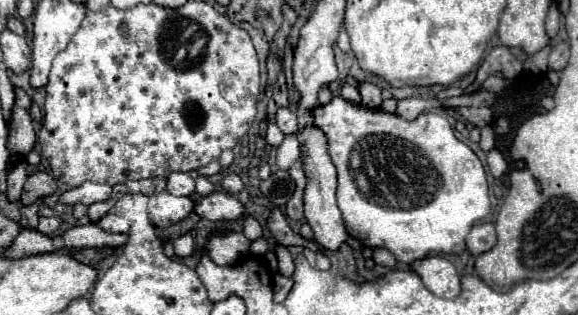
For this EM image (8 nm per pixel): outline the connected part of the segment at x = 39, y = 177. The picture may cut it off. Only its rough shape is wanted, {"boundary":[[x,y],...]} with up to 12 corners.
{"boundary":[[33,172],[23,188],[21,202],[37,198],[57,190],[57,182],[47,172]]}

